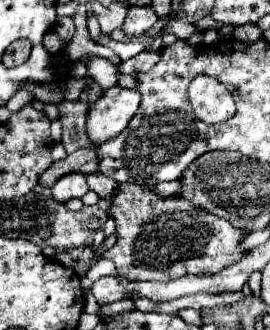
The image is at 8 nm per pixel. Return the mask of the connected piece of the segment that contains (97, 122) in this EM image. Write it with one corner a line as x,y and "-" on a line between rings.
112,87
106,89
104,95
90,105
88,113
88,137
92,143
102,143
114,139
126,125
130,123
130,117
138,111
140,105
140,93
136,89
122,89

